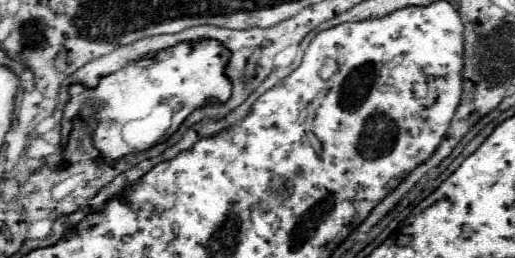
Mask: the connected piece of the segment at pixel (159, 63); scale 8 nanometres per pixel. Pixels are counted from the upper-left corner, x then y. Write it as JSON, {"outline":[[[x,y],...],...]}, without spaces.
{"outline":[[[217,40],[183,42],[159,52],[153,60],[127,64],[121,72],[101,78],[99,86],[93,90],[79,84],[71,86],[71,100],[65,106],[63,116],[63,142],[71,132],[71,120],[83,114],[81,110],[87,102],[97,102],[95,108],[83,116],[97,122],[93,130],[93,144],[101,150],[101,158],[109,164],[125,154],[141,152],[163,142],[195,108],[207,100],[229,100],[231,82],[223,74],[227,58],[229,52]]]}

